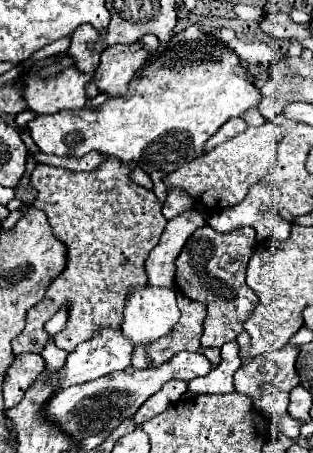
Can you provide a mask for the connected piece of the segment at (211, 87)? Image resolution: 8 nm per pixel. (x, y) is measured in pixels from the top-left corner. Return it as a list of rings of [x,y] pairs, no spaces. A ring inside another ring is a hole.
[[[190,26],[184,32],[176,34],[170,42],[170,48],[160,54],[158,60],[150,62],[136,72],[130,82],[130,88],[124,96],[106,100],[96,108],[82,108],[82,110],[62,110],[58,114],[42,114],[28,122],[30,136],[38,144],[38,148],[46,154],[58,156],[84,156],[92,150],[104,156],[116,156],[120,162],[136,162],[140,168],[152,178],[154,194],[164,202],[166,198],[166,184],[164,178],[172,174],[182,164],[198,158],[202,154],[204,142],[216,134],[216,130],[228,122],[232,116],[242,116],[248,108],[260,104],[260,90],[250,80],[250,74],[240,64],[238,56],[232,54],[224,44],[214,42],[200,26]]]

